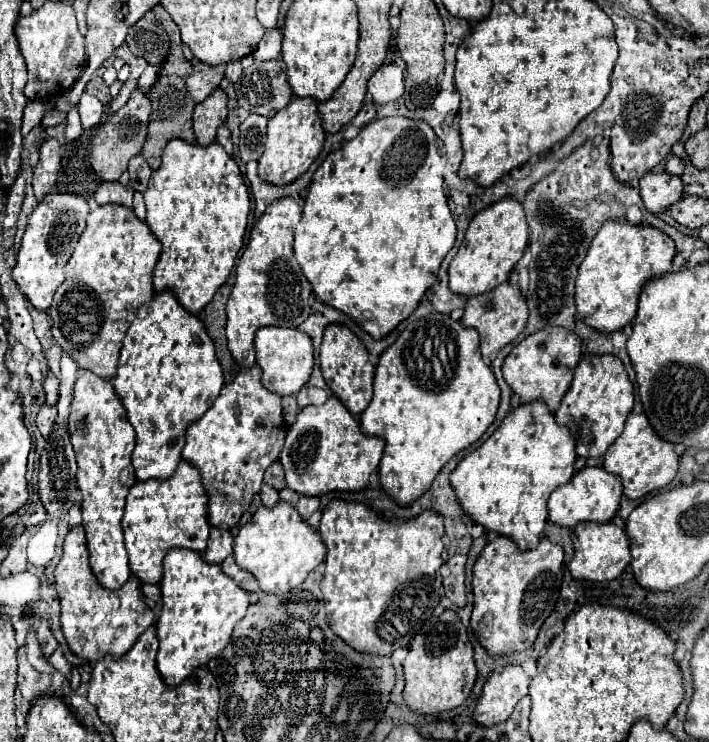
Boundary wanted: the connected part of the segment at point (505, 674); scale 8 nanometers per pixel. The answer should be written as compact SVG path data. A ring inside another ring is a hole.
M504 665L498 673L494 671L482 691L482 697L474 709L474 721L480 725L496 725L506 721L516 703L528 695L530 677L524 673L522 665Z

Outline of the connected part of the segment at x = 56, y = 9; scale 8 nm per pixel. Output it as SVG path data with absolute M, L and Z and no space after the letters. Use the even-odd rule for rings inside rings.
M48 1L28 17L20 17L16 23L16 37L28 65L24 95L30 101L44 101L44 97L58 96L68 91L80 77L84 67L84 37L76 25L76 11L68 1Z

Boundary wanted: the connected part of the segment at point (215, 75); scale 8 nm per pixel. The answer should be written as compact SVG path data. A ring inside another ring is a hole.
M200 61L194 65L194 73L186 79L186 87L196 103L204 101L220 85L220 81L224 79L224 69L226 65L212 67Z

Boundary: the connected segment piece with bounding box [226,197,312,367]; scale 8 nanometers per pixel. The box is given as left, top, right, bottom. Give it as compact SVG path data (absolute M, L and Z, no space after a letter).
M282 197L272 201L258 223L250 231L248 247L244 249L238 267L236 281L226 303L226 337L232 357L240 367L254 365L254 335L258 327L298 327L310 315L312 287L304 277L294 251L294 227L302 217L302 203L298 197Z

